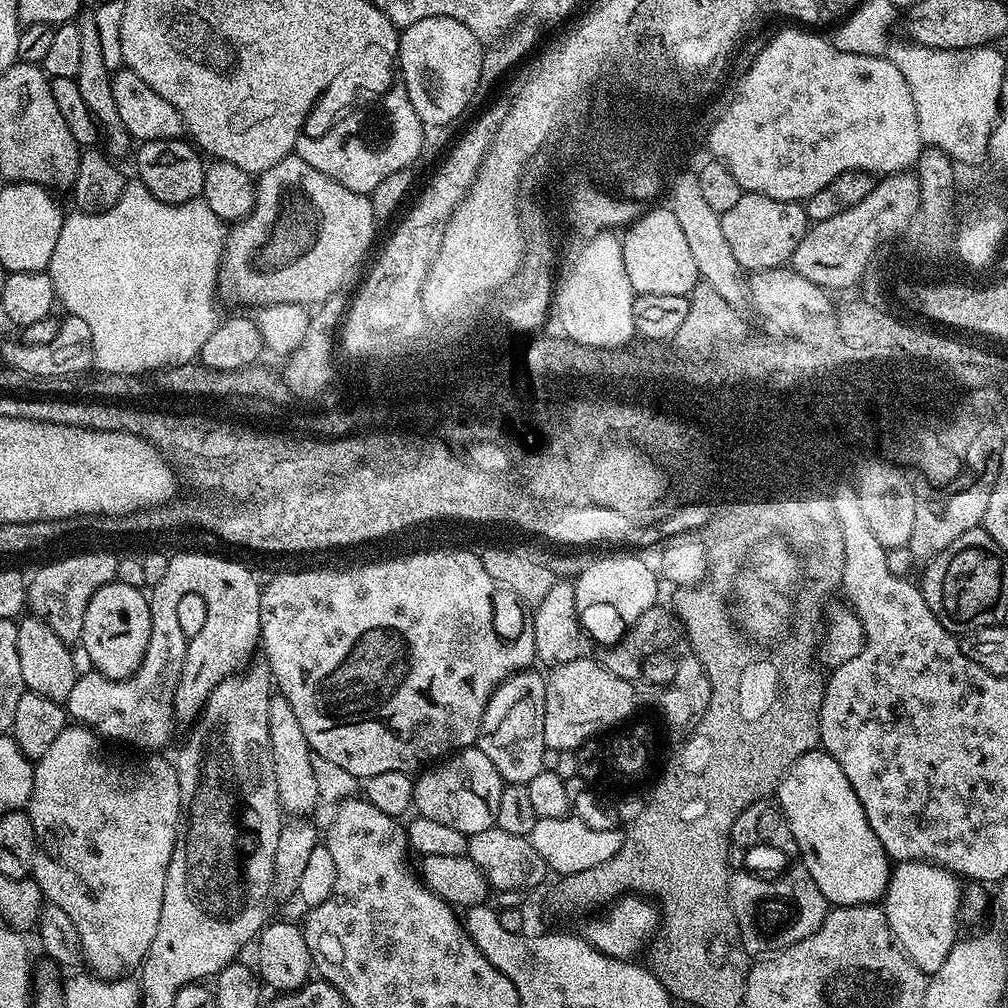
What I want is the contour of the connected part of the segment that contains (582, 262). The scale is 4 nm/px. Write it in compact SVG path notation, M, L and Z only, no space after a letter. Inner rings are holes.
M607 231L598 234L594 239L585 243L584 248L577 251L572 257L572 265L565 270L564 273L559 273L558 283L554 288L554 320L561 324L566 329L566 334L576 343L580 343L584 347L589 347L592 344L607 344L610 350L617 350L634 340L636 336L636 327L634 326L634 298L637 293L633 292L630 286L630 277L626 275L626 262L622 262L622 246L620 245L621 237L615 231Z

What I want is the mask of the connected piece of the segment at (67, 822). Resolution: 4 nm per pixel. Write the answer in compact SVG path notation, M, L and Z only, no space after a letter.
M64 728L50 750L35 761L34 790L26 811L36 835L31 879L38 882L45 901L62 906L70 914L82 942L83 963L89 964L97 977L112 982L123 977L127 968L143 964L150 942L158 934L166 870L182 824L182 809L178 774L171 759L148 754L145 760L111 760L103 746L91 728Z

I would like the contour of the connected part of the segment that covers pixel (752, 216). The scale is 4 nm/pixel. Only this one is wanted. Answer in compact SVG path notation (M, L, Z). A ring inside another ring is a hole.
M745 192L731 210L721 212L720 221L722 234L726 237L734 258L740 263L741 269L749 273L785 267L791 261L794 250L798 250L798 242L802 242L810 227L803 203L766 198L766 194L753 192Z

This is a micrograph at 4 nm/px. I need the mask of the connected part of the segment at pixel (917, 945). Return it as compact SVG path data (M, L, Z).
M906 860L897 863L891 869L888 888L882 897L882 907L888 916L888 925L893 938L901 950L914 962L914 966L918 966L918 970L931 974L938 970L938 966L942 966L942 962L946 962L946 954L950 954L950 950L958 939L956 920L958 921L960 916L961 899L961 881L939 864L930 864L922 860Z

